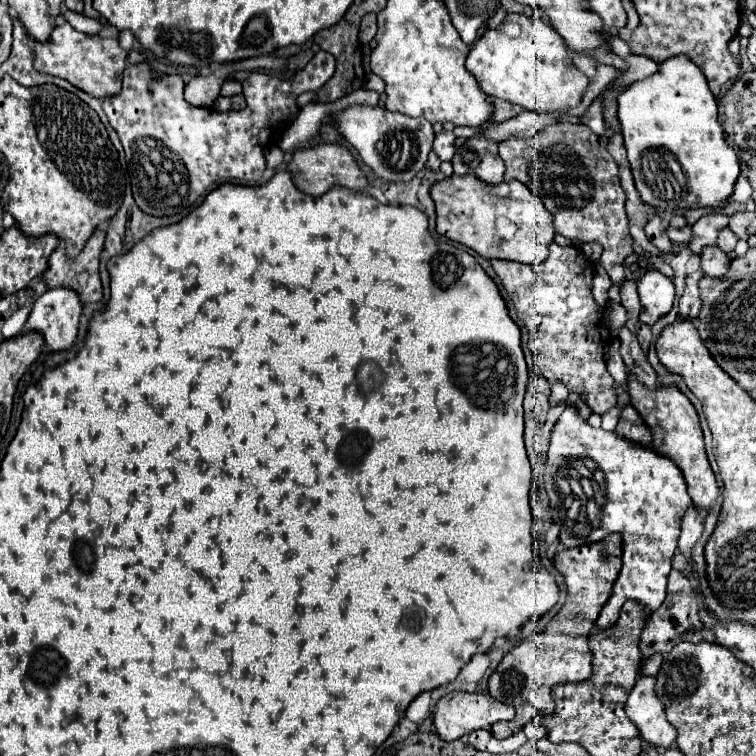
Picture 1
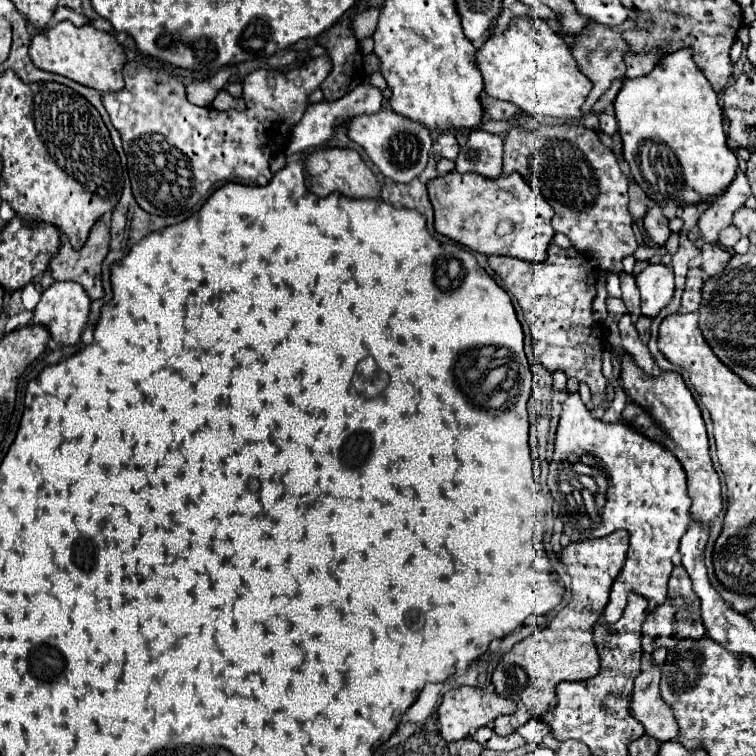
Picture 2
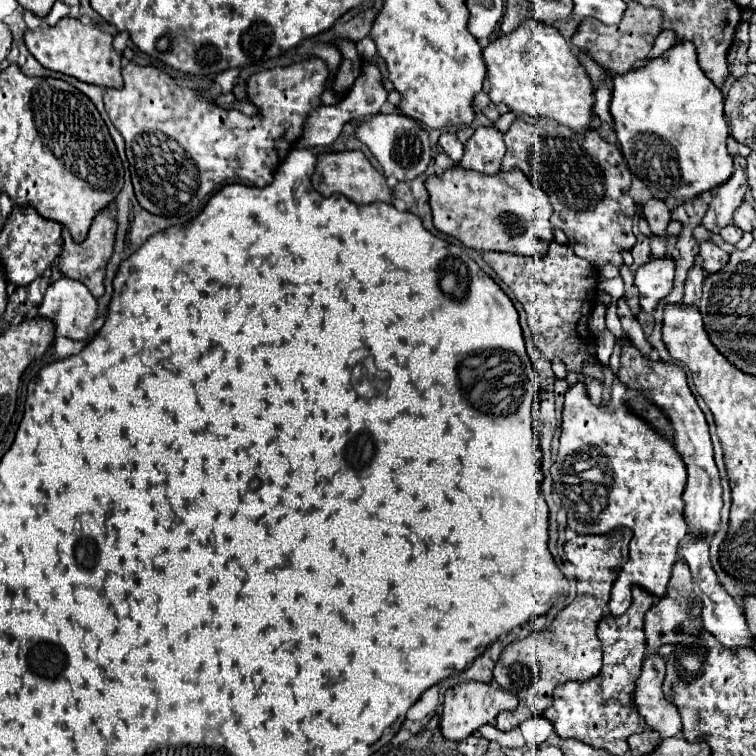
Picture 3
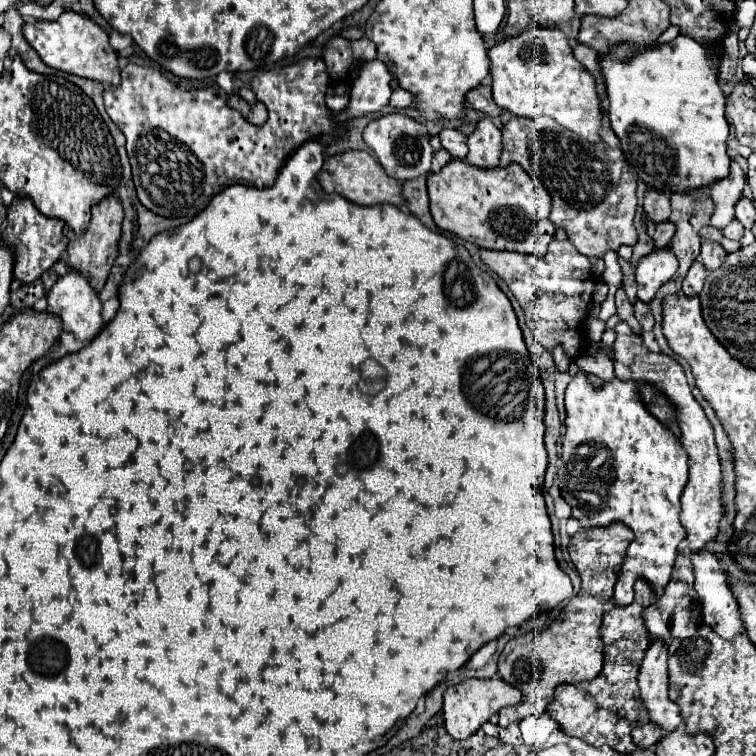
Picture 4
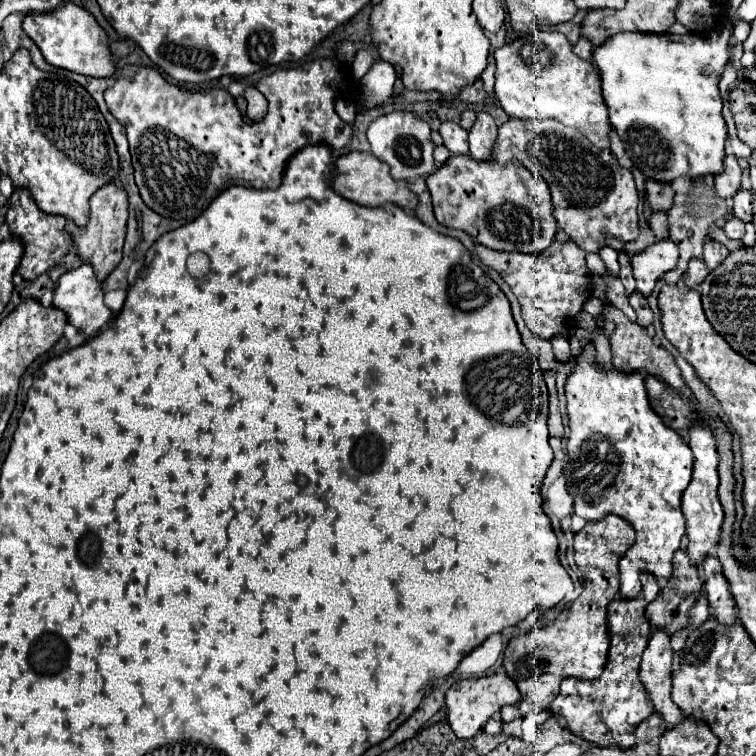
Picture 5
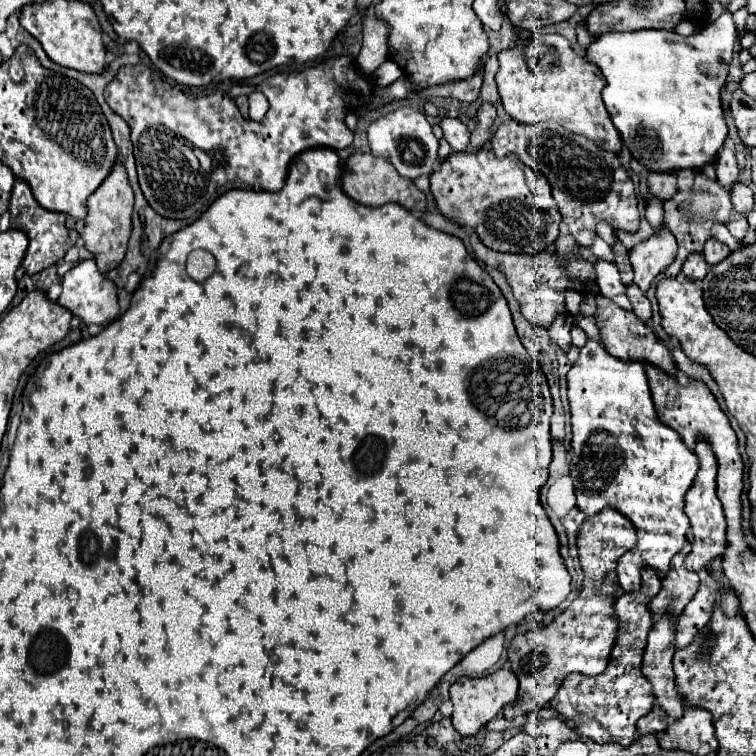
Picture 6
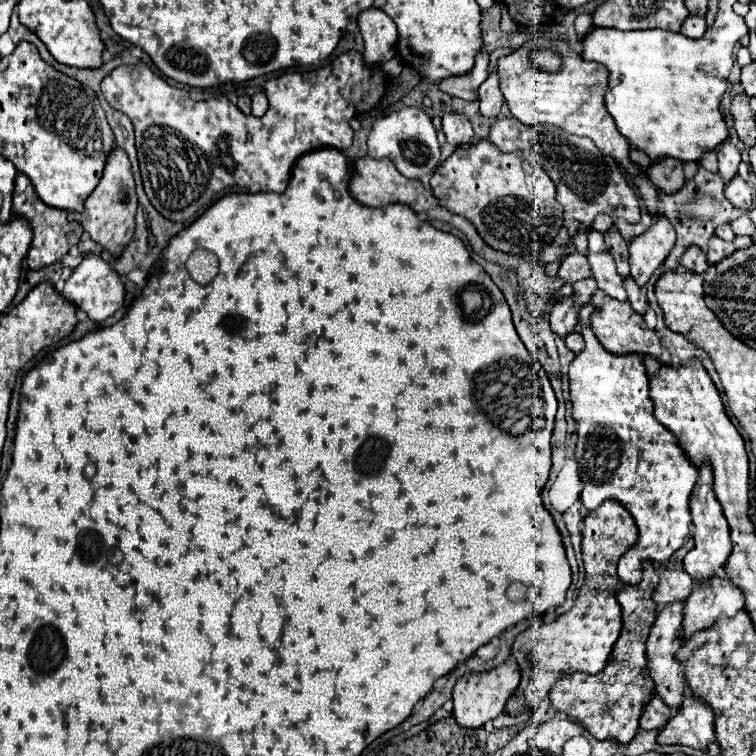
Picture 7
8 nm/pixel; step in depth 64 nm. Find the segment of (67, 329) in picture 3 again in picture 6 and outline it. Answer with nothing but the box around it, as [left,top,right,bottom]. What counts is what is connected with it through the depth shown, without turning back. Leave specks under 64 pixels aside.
[58,258,120,324]

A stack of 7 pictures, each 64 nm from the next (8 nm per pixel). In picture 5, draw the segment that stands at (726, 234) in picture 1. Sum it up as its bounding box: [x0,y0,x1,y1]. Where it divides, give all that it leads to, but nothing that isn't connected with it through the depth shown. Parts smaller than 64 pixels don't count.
[724,218,744,240]

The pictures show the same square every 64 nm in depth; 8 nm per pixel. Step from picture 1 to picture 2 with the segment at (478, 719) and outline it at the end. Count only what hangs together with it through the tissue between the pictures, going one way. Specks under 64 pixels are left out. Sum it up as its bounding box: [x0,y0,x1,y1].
[438,686,516,742]

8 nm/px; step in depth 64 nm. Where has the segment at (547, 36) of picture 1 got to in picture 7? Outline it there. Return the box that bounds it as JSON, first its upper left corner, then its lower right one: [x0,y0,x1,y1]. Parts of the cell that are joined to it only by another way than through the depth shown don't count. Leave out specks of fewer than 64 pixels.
[498,38,658,214]

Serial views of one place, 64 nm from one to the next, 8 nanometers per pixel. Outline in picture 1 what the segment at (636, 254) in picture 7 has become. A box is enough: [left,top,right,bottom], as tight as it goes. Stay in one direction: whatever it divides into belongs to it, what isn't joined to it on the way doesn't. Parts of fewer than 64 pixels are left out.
[638,270,674,326]

